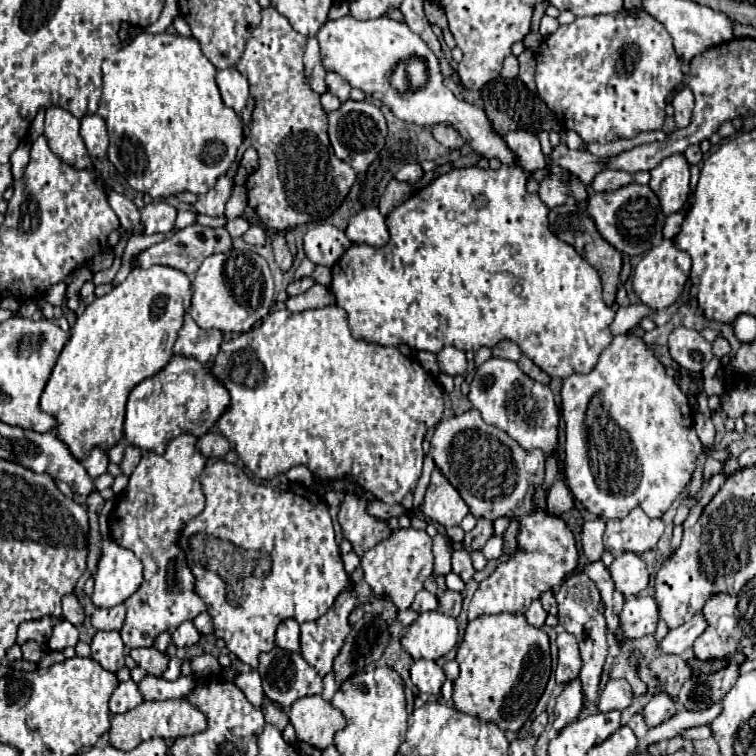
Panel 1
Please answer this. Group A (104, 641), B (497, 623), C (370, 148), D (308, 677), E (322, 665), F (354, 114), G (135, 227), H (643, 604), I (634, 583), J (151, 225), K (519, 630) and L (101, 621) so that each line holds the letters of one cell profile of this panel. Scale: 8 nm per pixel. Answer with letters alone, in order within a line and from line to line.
A
B K
C F
D
E
G
H
I
J
L

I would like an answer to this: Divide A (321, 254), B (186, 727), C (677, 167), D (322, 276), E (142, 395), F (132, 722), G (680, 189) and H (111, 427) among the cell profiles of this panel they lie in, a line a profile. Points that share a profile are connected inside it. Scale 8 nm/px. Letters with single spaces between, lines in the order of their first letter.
A
B F
C G
D
E
H

